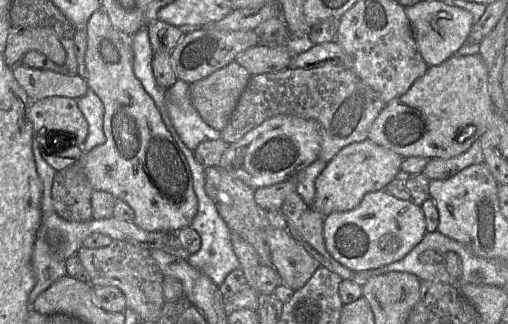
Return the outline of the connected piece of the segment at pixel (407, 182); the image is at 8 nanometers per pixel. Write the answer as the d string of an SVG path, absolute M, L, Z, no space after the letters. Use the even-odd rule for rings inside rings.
M400 171L384 190L398 199L421 206L430 198L429 183L430 180L423 173L409 174Z

